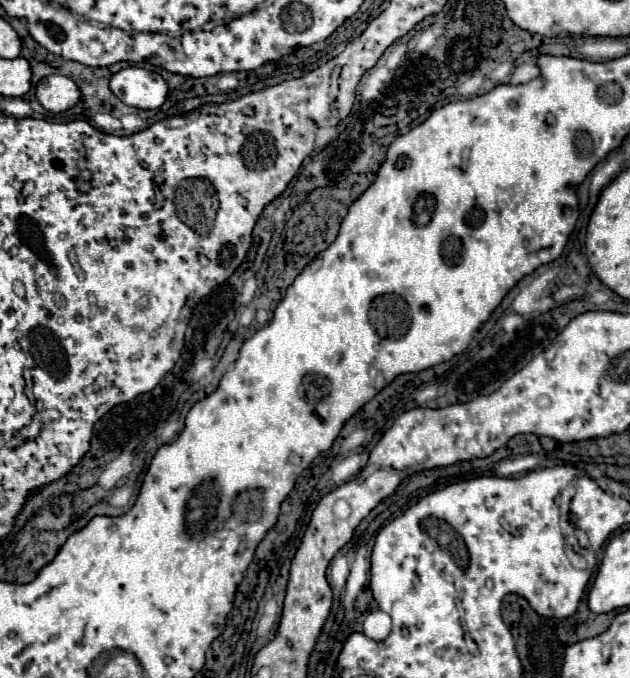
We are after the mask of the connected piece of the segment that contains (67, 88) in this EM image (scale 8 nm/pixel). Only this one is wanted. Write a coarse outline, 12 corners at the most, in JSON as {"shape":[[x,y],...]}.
{"shape":[[46,76],[36,96],[48,112],[78,104],[80,88],[68,76]]}

